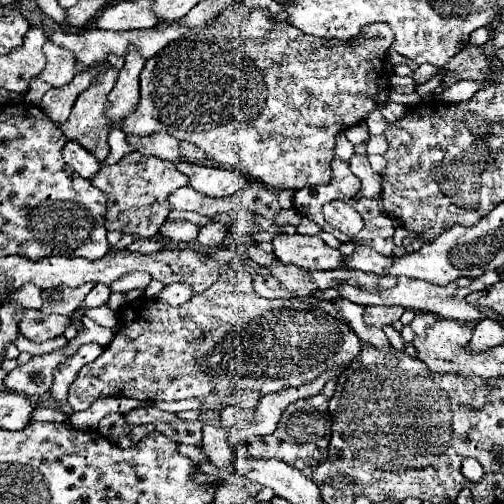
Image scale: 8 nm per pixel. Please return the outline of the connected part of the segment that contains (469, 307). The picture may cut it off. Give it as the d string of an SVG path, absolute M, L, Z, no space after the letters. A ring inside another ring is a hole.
M336 268L336 270L312 270L312 272L306 272L322 290L326 288L332 288L334 282L340 282L340 286L336 288L340 292L342 298L348 298L350 302L356 302L356 304L364 304L364 306L370 306L370 304L382 304L382 306L394 306L394 304L400 304L404 308L410 308L410 310L422 310L422 312L432 312L432 314L438 314L440 318L448 318L448 320L458 320L460 324L466 324L470 328L474 328L474 324L478 324L478 320L484 320L486 314L474 306L474 304L468 304L464 298L474 291L483 291L486 287L495 284L500 280L497 271L486 271L480 277L476 278L470 286L466 288L460 288L456 284L448 284L448 286L434 286L426 280L412 280L412 278L398 278L398 284L390 290L376 290L376 284L378 284L378 274L366 274L366 272L358 272L358 270L346 270L346 268ZM350 280L358 280L358 288L356 286L350 286L348 282Z

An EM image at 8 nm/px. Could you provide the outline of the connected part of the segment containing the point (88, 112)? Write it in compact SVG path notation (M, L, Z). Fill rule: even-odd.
M113 66L104 68L102 74L98 74L98 78L94 80L94 84L90 84L90 88L86 88L78 98L76 98L76 104L72 108L72 114L68 118L66 124L60 126L62 134L68 138L68 140L74 140L78 142L80 146L84 146L90 154L94 154L94 158L98 158L100 162L106 160L108 156L108 132L112 130L112 126L108 124L108 118L104 116L104 104L106 104L106 98L108 98L108 92L114 88L114 82L118 78L119 71Z

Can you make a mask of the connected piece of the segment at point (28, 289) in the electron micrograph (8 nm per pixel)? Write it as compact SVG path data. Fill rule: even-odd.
M26 283L20 288L20 292L16 292L14 296L8 298L8 304L18 304L22 310L40 309L42 306L42 289Z

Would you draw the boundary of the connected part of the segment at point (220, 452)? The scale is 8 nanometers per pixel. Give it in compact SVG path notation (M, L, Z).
M204 426L202 450L210 458L210 462L218 468L230 468L234 462L234 450L228 442L228 430L216 426Z

